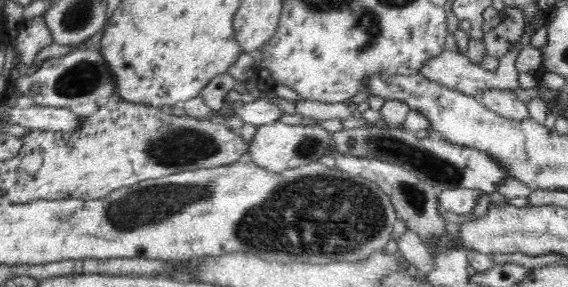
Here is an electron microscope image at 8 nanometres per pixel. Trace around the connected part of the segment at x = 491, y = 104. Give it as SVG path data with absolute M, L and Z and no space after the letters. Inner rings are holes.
M486 89L476 96L486 109L495 111L505 118L520 121L530 118L526 108L527 103L520 101L511 91L501 91L500 89Z

